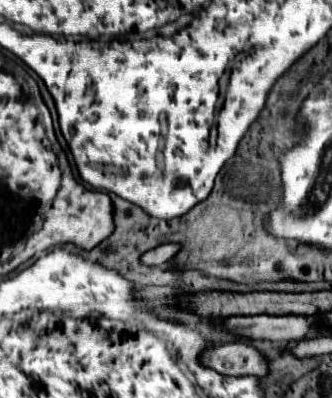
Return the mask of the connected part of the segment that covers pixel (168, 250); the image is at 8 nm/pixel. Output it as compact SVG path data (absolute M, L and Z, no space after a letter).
M176 244L156 246L156 248L148 250L148 252L140 258L140 262L142 262L144 266L162 266L162 264L166 264L166 262L172 260L172 256L178 252L178 248L180 248L180 246L176 246Z

